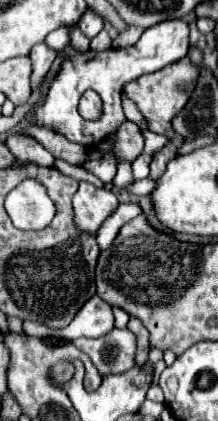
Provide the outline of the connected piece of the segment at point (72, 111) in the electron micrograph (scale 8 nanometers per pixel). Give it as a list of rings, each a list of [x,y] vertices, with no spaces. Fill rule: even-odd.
[[[182,19],[174,21],[162,21],[158,25],[152,25],[142,33],[138,43],[126,49],[106,49],[106,51],[74,51],[72,47],[60,47],[60,45],[70,45],[68,27],[56,29],[46,37],[46,43],[52,47],[60,49],[64,53],[60,75],[52,81],[48,95],[44,103],[36,109],[34,121],[40,127],[46,127],[56,133],[64,133],[70,141],[84,145],[86,149],[96,149],[110,133],[114,133],[124,121],[124,111],[122,111],[122,101],[120,101],[120,89],[128,83],[138,79],[140,75],[154,73],[156,69],[166,67],[168,63],[180,61],[186,51],[188,51],[188,23]],[[86,89],[94,89],[102,101],[104,101],[104,113],[98,121],[86,121],[78,113],[78,101],[84,95]]]

